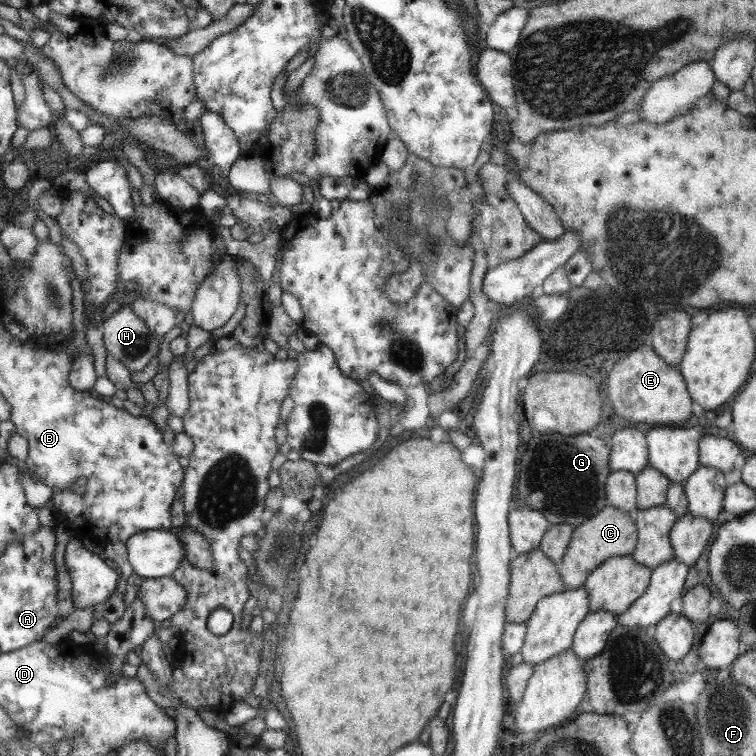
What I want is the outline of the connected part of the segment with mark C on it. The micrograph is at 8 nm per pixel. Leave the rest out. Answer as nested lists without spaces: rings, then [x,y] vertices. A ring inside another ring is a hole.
[[[614,507],[603,508],[596,516],[587,519],[586,523],[573,528],[572,536],[563,555],[562,565],[557,572],[566,584],[566,590],[579,588],[586,582],[587,575],[591,574],[605,560],[611,556],[630,555],[637,546],[638,532],[634,516],[631,513],[621,513]]]

